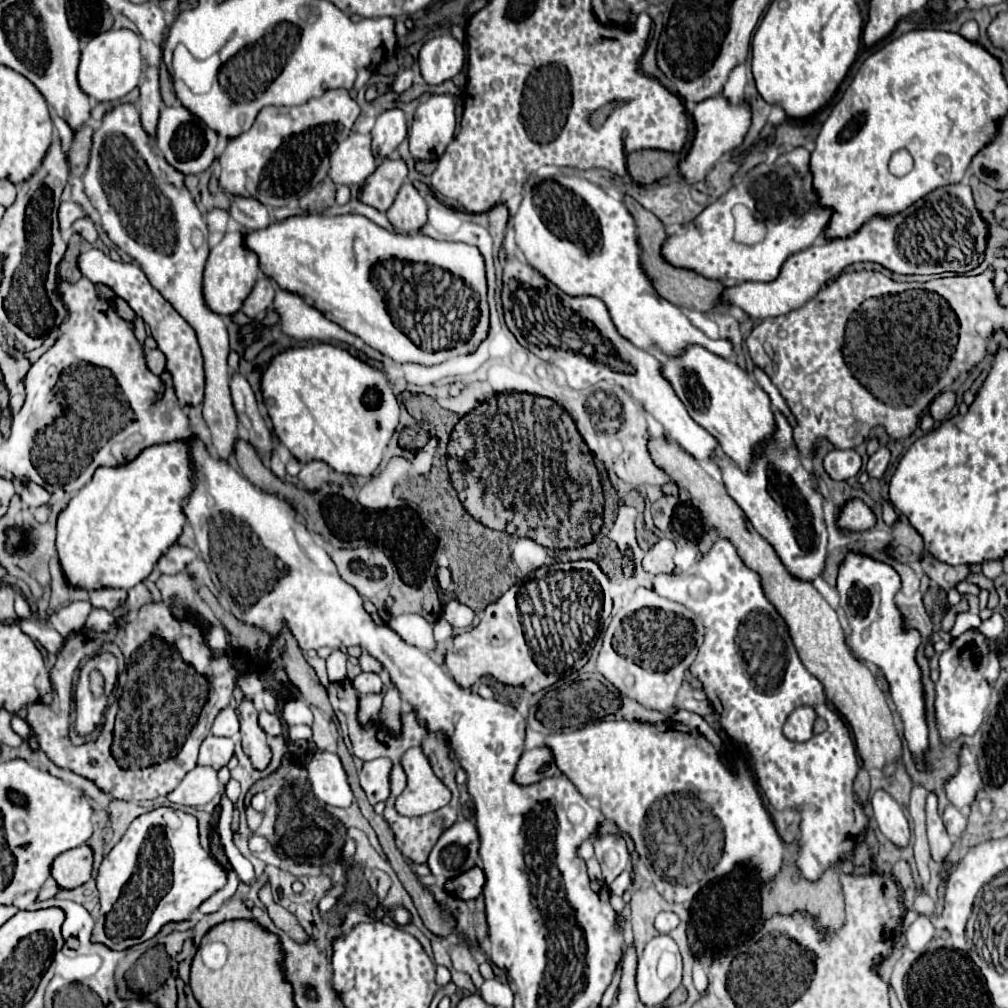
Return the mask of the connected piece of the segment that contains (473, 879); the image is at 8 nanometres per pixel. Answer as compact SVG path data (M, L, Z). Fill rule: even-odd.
M478 867L446 883L446 891L450 891L454 897L464 901L476 899L482 893L482 889L484 889L484 871Z

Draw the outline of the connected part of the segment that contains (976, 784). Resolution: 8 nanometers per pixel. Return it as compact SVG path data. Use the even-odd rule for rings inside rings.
M962 745L958 755L958 771L944 783L946 797L954 807L970 807L980 789L982 779L976 767L976 755L968 745Z

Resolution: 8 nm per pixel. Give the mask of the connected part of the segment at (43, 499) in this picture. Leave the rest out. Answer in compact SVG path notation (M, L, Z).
M24 481L24 483L22 483L22 493L20 493L20 497L22 497L24 503L38 507L38 505L48 503L50 493L48 493L46 489L42 489L40 485L32 483L32 481Z

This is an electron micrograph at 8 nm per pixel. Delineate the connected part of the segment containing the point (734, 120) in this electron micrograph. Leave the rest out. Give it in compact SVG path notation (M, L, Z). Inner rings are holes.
M718 95L718 97L698 103L696 109L692 111L692 119L694 119L694 129L696 129L692 147L690 147L688 155L678 163L680 177L690 185L702 181L724 153L730 153L732 149L736 149L742 143L742 139L750 127L750 107L746 103L730 105L722 95Z

